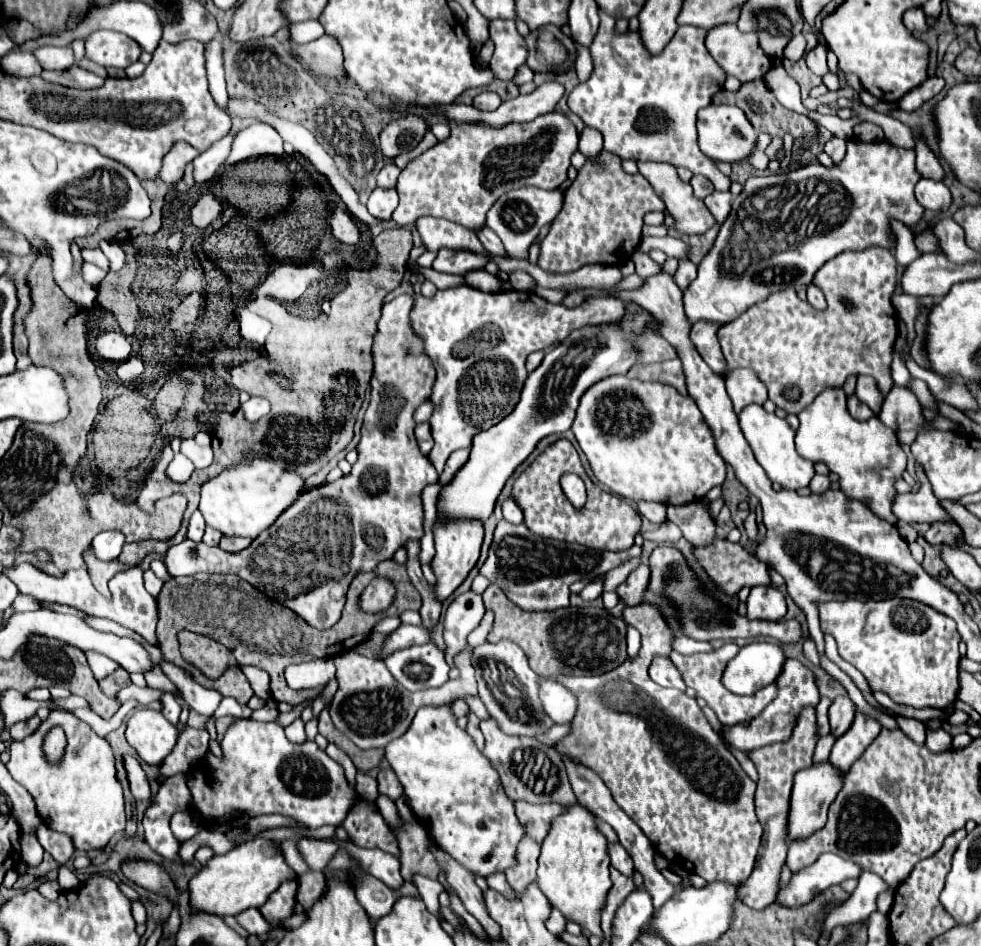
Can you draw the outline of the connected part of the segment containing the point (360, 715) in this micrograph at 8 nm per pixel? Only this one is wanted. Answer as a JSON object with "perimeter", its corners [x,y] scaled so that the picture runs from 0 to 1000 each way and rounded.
{"perimeter":[[[480,686],[468,690],[463,696],[465,707],[469,709],[467,718],[457,720],[449,728],[434,728],[434,730],[414,730],[406,724],[406,720],[398,714],[393,703],[389,699],[379,699],[363,688],[353,688],[349,692],[340,695],[343,703],[343,718],[345,718],[345,730],[336,743],[336,758],[345,773],[349,773],[355,781],[359,781],[361,788],[367,792],[385,792],[393,790],[404,779],[412,777],[416,766],[420,764],[422,754],[430,745],[453,745],[463,739],[473,737],[487,737],[485,730],[484,707],[480,702]]]}

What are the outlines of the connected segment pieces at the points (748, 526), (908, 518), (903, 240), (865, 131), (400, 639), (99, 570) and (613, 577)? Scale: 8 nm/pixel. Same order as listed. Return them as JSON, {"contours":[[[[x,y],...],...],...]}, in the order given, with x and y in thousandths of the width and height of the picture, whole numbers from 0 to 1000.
{"contours":[[[[766,540],[764,545],[761,547],[761,549],[758,552],[758,558],[761,562],[761,566],[764,568],[765,571],[769,572],[769,573],[773,573],[774,567],[773,567],[773,555],[771,552],[771,543],[769,540]]],[[[933,492],[938,517],[934,521],[915,523],[909,532],[909,542],[924,553],[950,553],[950,551],[966,551],[968,544],[958,536],[958,530],[952,525],[950,515],[941,495]]],[[[911,236],[909,238],[915,244],[915,263],[913,263],[913,276],[917,282],[926,282],[930,276],[934,276],[940,267],[934,263],[932,253],[930,253],[930,244],[919,238],[919,236]]],[[[875,130],[871,134],[871,143],[877,145],[879,149],[899,149],[901,147],[901,141],[895,132],[891,130]]],[[[410,661],[406,663],[393,678],[391,682],[391,690],[389,690],[389,697],[393,692],[398,692],[400,688],[404,686],[412,686],[412,684],[418,684],[418,682],[426,682],[426,680],[436,680],[438,673],[436,669],[432,669],[432,663],[420,663],[420,661]]],[[[90,578],[86,582],[86,595],[88,595],[92,612],[94,612],[94,616],[98,621],[106,621],[106,614],[110,614],[112,610],[116,610],[122,604],[133,601],[130,597],[122,597],[120,591],[116,591],[116,593],[102,593],[102,591],[98,591],[98,587],[94,585],[94,578]]],[[[652,589],[642,591],[640,595],[636,595],[636,597],[628,599],[628,601],[624,601],[624,604],[620,604],[618,610],[616,610],[616,625],[626,625],[632,616],[636,616],[640,612],[640,606],[644,601],[648,601],[648,597],[652,597]]]]}

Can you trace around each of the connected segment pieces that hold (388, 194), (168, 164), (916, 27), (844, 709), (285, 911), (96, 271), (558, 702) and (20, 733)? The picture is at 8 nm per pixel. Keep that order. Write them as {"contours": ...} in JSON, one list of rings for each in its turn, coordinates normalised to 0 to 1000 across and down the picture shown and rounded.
{"contours":[[[[383,198],[375,208],[375,223],[385,232],[398,232],[400,223],[404,221],[404,200],[389,200]]],[[[181,149],[169,164],[167,164],[167,170],[165,170],[165,179],[161,183],[161,189],[165,189],[167,193],[181,193],[181,189],[188,187],[188,177],[198,170],[202,166],[202,160],[188,151],[188,149]]],[[[938,7],[926,10],[926,12],[922,14],[922,26],[924,26],[928,33],[944,33],[944,31],[946,31],[946,24],[944,24],[942,12],[940,12]]],[[[856,735],[850,739],[848,747],[846,747],[846,766],[848,766],[848,775],[852,779],[856,779],[858,775],[862,775],[871,762],[871,754],[873,754],[873,745],[864,735]]],[[[294,931],[290,933],[283,942],[279,942],[275,946],[275,950],[265,959],[265,965],[281,976],[281,974],[287,974],[292,969],[298,967],[298,961],[300,961],[300,955],[302,955],[302,931]]],[[[87,277],[85,280],[84,292],[90,299],[100,302],[108,292],[108,289],[98,280]]],[[[552,720],[557,722],[557,730],[550,733],[550,741],[555,752],[567,764],[581,764],[583,756],[587,756],[587,735],[571,722]]],[[[33,758],[33,760],[27,760],[27,762],[18,762],[18,764],[14,764],[14,766],[10,768],[10,777],[12,777],[12,781],[14,781],[14,783],[20,783],[20,781],[33,777],[35,771],[41,766],[41,762],[43,762],[41,758]]]]}

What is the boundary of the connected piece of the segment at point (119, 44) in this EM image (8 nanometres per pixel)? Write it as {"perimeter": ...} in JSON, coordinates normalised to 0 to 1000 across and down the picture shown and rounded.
{"perimeter":[[[98,33],[88,41],[88,60],[104,71],[130,71],[143,62],[143,48],[123,35]]]}

